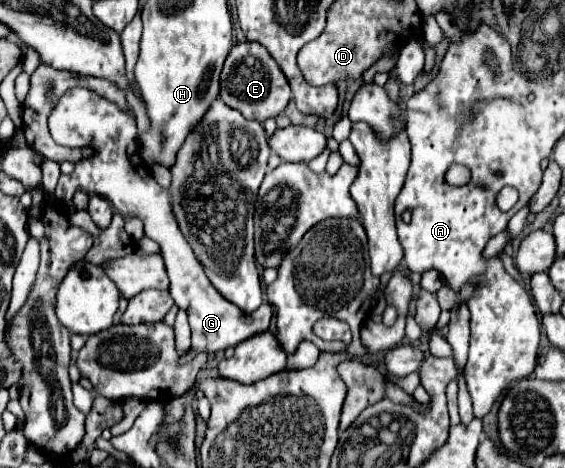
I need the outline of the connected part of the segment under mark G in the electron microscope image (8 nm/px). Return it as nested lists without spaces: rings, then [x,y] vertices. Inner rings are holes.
[[[73,87],[63,97],[59,97],[57,105],[49,113],[49,131],[57,143],[69,147],[85,147],[85,145],[95,147],[95,155],[91,159],[79,161],[71,175],[59,177],[55,197],[59,197],[59,201],[71,201],[75,191],[99,195],[107,199],[117,213],[125,217],[139,217],[145,223],[145,235],[161,245],[165,269],[171,279],[169,293],[173,301],[181,309],[187,309],[189,313],[193,343],[185,359],[191,359],[201,351],[207,353],[225,351],[227,347],[235,347],[241,341],[269,329],[271,305],[263,303],[257,311],[247,315],[231,301],[223,299],[223,295],[215,291],[215,287],[207,279],[201,263],[195,259],[189,243],[179,231],[179,225],[171,211],[169,189],[161,187],[151,177],[151,173],[143,173],[141,177],[141,173],[137,173],[135,167],[131,165],[129,151],[137,151],[137,127],[133,115],[121,113],[113,103],[107,103],[107,99],[97,97],[91,89]]]

